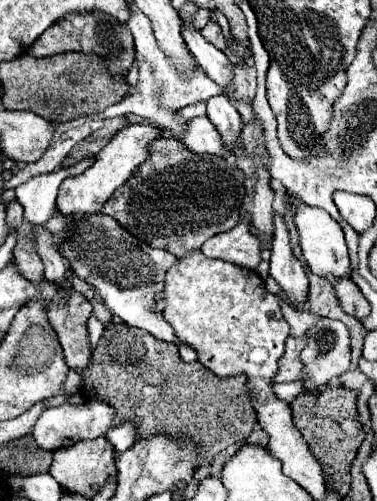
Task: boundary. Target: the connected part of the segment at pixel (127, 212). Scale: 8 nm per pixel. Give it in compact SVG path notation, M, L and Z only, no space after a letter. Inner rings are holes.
M161 136L149 144L149 156L137 168L137 172L133 172L133 176L121 188L117 188L111 200L107 200L103 214L111 214L123 228L153 248L165 248L175 256L185 256L187 252L201 248L211 236L227 232L239 222L243 196L245 176L235 164L215 154L193 154L175 138Z

